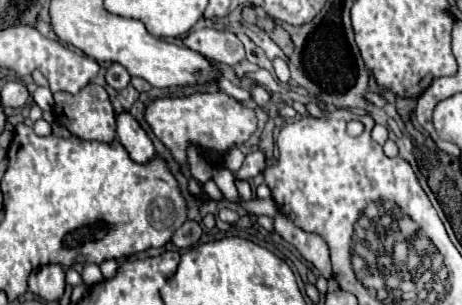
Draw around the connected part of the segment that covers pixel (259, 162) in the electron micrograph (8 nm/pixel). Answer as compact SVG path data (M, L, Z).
M259 148L259 150L255 150L255 152L251 152L251 154L247 154L245 156L245 162L243 162L243 168L237 172L237 178L255 178L257 174L263 174L265 172L265 168L267 168L267 164L265 164L265 152Z

